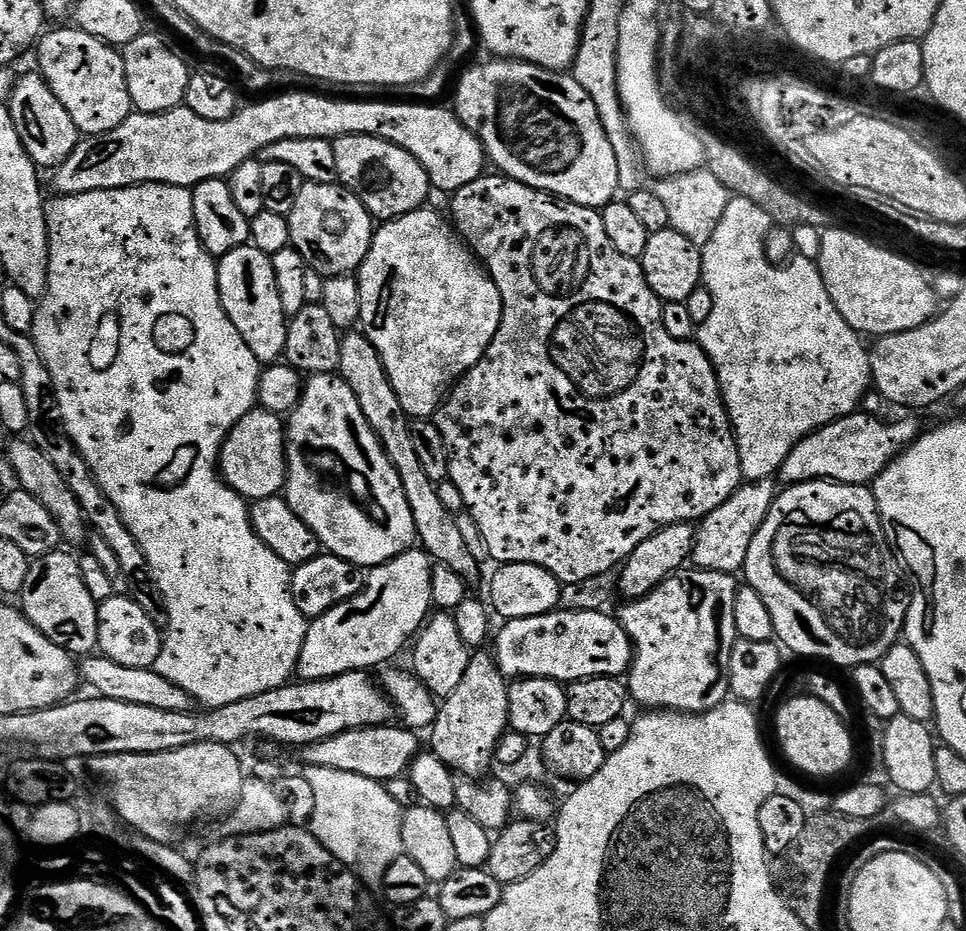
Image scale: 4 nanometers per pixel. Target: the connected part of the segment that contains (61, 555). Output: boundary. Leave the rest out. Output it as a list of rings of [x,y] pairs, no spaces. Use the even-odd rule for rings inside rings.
[[[51,550],[32,560],[26,586],[18,594],[22,611],[41,632],[55,638],[73,653],[88,654],[98,644],[98,602],[82,578],[79,559],[68,552]]]

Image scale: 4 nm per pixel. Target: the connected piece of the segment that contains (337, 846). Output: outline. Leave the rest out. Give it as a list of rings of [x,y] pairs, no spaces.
[[[321,768],[312,782],[317,790],[317,805],[310,821],[311,831],[317,833],[365,885],[383,885],[386,870],[406,852],[405,809],[381,781],[358,772]]]

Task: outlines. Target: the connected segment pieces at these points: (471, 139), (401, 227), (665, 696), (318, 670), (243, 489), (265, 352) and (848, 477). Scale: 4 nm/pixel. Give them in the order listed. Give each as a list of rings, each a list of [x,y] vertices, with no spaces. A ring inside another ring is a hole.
[[[307,90],[301,92],[284,92],[281,96],[272,96],[269,100],[260,100],[257,104],[237,107],[230,118],[211,120],[198,118],[194,110],[181,106],[169,112],[137,112],[122,122],[122,126],[114,126],[114,130],[106,130],[106,134],[84,136],[79,146],[54,169],[57,193],[65,196],[82,194],[90,190],[110,190],[111,188],[129,188],[135,184],[169,184],[189,190],[207,180],[227,178],[242,162],[256,158],[260,151],[284,139],[320,138],[335,140],[337,136],[377,136],[394,146],[402,146],[428,172],[432,179],[433,189],[441,188],[445,194],[457,192],[462,186],[470,186],[479,176],[485,175],[486,151],[479,137],[472,132],[456,116],[451,107],[435,108],[425,102],[410,104],[391,104],[390,102],[342,102],[330,96],[317,96]]]
[[[425,206],[419,208],[417,212],[411,212],[405,216],[399,216],[396,220],[381,223],[375,229],[368,256],[364,259],[364,264],[358,273],[360,293],[362,294],[362,310],[360,311],[362,331],[365,336],[370,338],[370,342],[378,350],[378,354],[386,366],[390,382],[398,394],[398,400],[402,402],[402,410],[410,418],[432,418],[439,413],[441,404],[444,403],[456,381],[466,375],[486,354],[494,334],[498,334],[498,326],[502,322],[502,314],[504,313],[502,294],[498,290],[494,278],[489,274],[487,267],[481,263],[476,253],[464,243],[455,227],[445,217],[444,221],[438,213],[431,212],[430,209],[431,207]]]
[[[695,566],[681,570],[664,580],[649,594],[629,600],[618,612],[620,625],[632,639],[634,655],[632,666],[626,673],[631,699],[648,710],[669,712],[709,712],[729,699],[730,662],[738,639],[734,602],[738,591],[737,577],[726,572],[711,572]]]
[[[413,546],[390,562],[379,564],[367,573],[364,589],[354,598],[334,606],[334,610],[326,610],[326,614],[311,621],[306,634],[306,642],[302,644],[300,661],[296,663],[295,675],[301,681],[325,680],[347,672],[363,672],[373,670],[379,664],[387,665],[424,627],[433,611],[432,602],[432,569],[434,561],[431,556],[419,547]]]
[[[259,406],[247,412],[220,447],[218,466],[226,482],[249,502],[281,495],[288,483],[288,437],[281,413]]]
[[[249,242],[219,257],[216,269],[220,301],[230,322],[234,322],[238,334],[242,334],[261,365],[277,363],[284,354],[288,325],[282,310],[282,294],[278,294],[278,282],[274,278],[272,257]]]
[[[864,410],[851,412],[849,416],[844,416],[825,428],[819,428],[816,432],[810,433],[782,462],[778,476],[785,485],[805,484],[811,480],[833,480],[835,484],[862,484],[871,485],[873,480],[878,479],[890,466],[892,460],[895,460],[905,448],[915,443],[922,434],[922,427],[916,420],[900,420],[897,424],[887,424],[884,420],[879,420],[876,416],[867,416]]]

